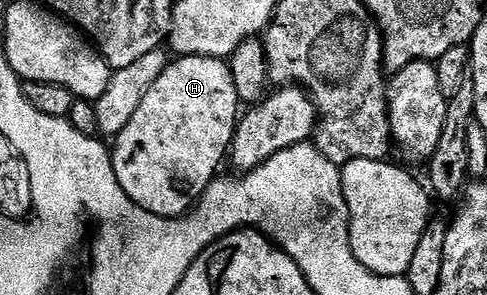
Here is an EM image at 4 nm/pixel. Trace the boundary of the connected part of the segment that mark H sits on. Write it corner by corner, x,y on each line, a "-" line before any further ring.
183,55
174,58
165,66
163,73
159,73
159,81
155,81
155,85
151,85
151,89
147,89
139,109
135,109
131,121
127,121
127,129
123,129
123,133
116,135
114,143
117,144
112,144
111,154
115,177
119,177
119,185
123,185
123,193
127,193
127,197
131,197
131,201
135,201
135,205
139,205
164,219
176,219
189,214
190,211
194,210
197,200
205,192
207,185
211,185
211,181
218,178
220,171
217,170
220,169
221,162
223,164
226,162
229,148
233,146
233,133
237,129
239,118
237,107
239,108
239,100
235,93
235,81
231,77
231,69
226,60
199,57
198,55

